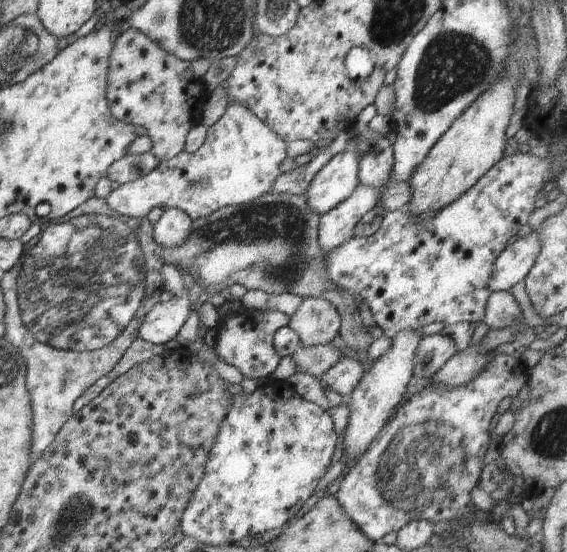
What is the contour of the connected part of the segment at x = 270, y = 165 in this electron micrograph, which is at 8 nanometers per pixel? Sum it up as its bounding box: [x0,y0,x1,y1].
[105,102,288,220]

